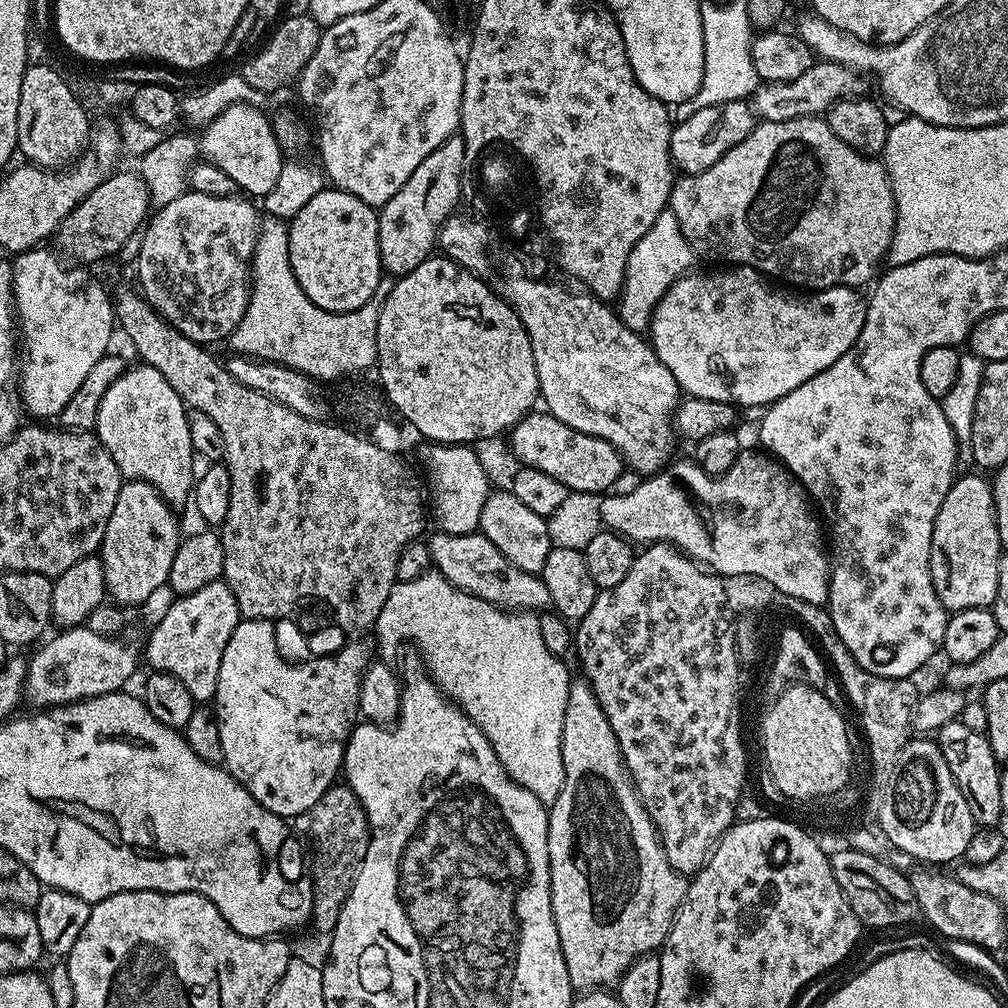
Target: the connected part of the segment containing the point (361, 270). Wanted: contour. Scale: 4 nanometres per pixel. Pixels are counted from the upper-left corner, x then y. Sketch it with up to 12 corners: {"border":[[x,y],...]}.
{"border":[[325,186],[290,220],[290,266],[314,306],[378,290],[377,209]]}

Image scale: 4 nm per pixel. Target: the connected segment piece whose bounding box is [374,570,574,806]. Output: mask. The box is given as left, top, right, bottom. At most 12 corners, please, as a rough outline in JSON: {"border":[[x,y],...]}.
{"border":[[441,572],[374,625],[544,805],[564,785],[574,676],[531,611]]}

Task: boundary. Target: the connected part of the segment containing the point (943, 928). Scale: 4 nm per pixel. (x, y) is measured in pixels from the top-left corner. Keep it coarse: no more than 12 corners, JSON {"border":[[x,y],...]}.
{"border":[[944,870],[911,873],[919,915],[948,940],[1004,944],[1006,909]]}

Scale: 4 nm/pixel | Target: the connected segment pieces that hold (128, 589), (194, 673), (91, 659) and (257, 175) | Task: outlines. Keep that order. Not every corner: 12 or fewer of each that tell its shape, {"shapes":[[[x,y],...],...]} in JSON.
{"shapes":[[[146,482],[121,483],[98,553],[107,595],[144,604],[182,539]],[[223,579],[173,599],[148,636],[148,668],[198,702],[241,622]],[[86,626],[28,660],[33,709],[121,691],[137,649]],[[232,105],[203,127],[201,157],[256,198],[285,163],[271,119]]]}

